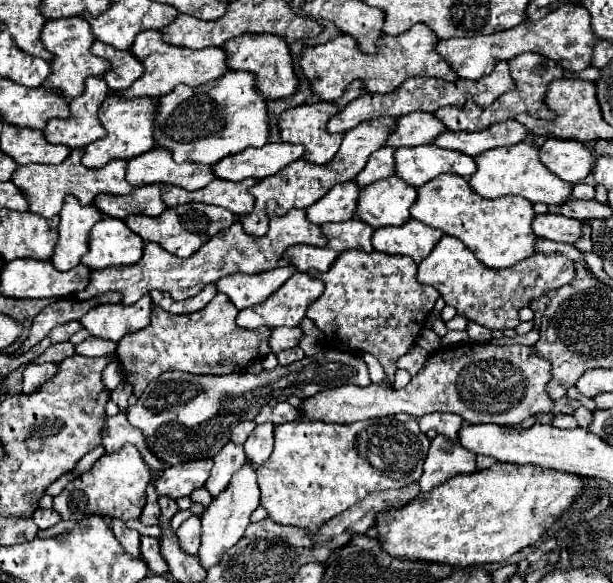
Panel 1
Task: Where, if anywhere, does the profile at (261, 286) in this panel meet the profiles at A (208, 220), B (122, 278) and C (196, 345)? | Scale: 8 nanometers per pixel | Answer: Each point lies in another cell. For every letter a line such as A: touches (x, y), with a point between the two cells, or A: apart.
A: apart
B: touches (252, 273)
C: touches (229, 299)

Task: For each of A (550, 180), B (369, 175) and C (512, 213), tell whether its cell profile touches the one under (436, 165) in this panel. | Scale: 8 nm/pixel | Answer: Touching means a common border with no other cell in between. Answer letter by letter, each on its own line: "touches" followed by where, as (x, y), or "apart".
A: touches (475, 169)
B: touches (394, 161)
C: touches (442, 174)

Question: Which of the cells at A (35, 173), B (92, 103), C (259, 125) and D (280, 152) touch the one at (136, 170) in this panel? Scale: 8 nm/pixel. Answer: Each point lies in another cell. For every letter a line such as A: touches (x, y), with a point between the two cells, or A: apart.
A: touches (125, 176)
B: apart
C: touches (183, 161)
D: touches (213, 171)

